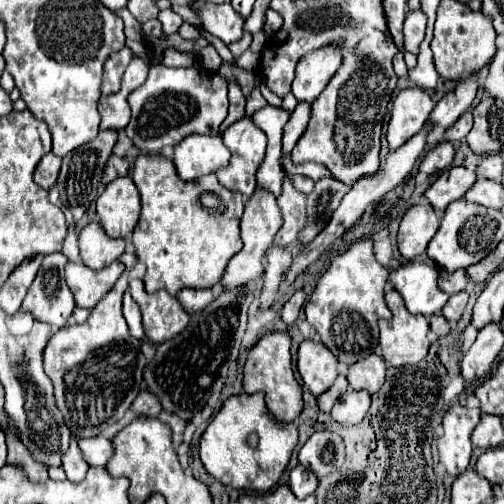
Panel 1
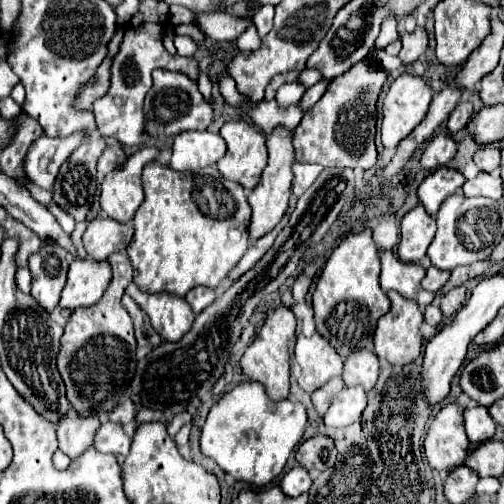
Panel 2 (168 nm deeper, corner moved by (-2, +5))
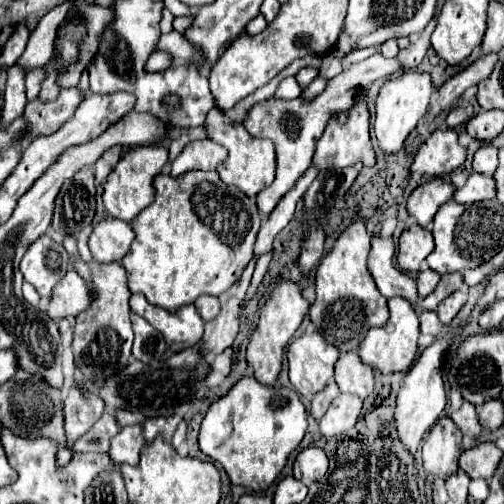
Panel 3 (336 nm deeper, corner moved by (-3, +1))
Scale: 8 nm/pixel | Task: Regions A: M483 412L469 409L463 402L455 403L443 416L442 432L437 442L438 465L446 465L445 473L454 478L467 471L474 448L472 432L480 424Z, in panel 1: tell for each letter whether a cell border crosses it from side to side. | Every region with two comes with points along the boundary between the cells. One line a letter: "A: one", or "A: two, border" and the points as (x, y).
A: one

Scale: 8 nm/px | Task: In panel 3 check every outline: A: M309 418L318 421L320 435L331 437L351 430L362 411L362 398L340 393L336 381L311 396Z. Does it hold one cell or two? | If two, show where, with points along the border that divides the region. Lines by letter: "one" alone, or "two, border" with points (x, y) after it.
A: two, border (340, 393), (328, 405), (318, 421)

